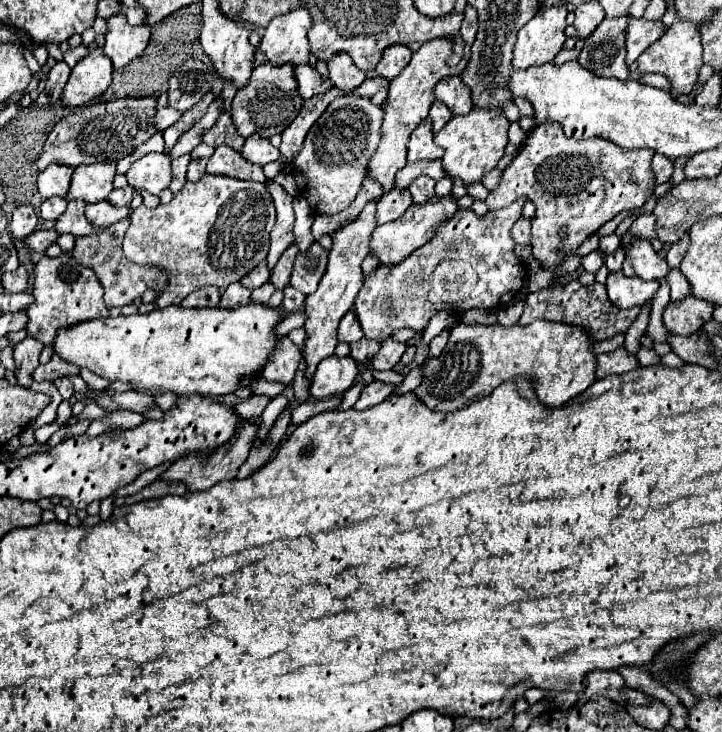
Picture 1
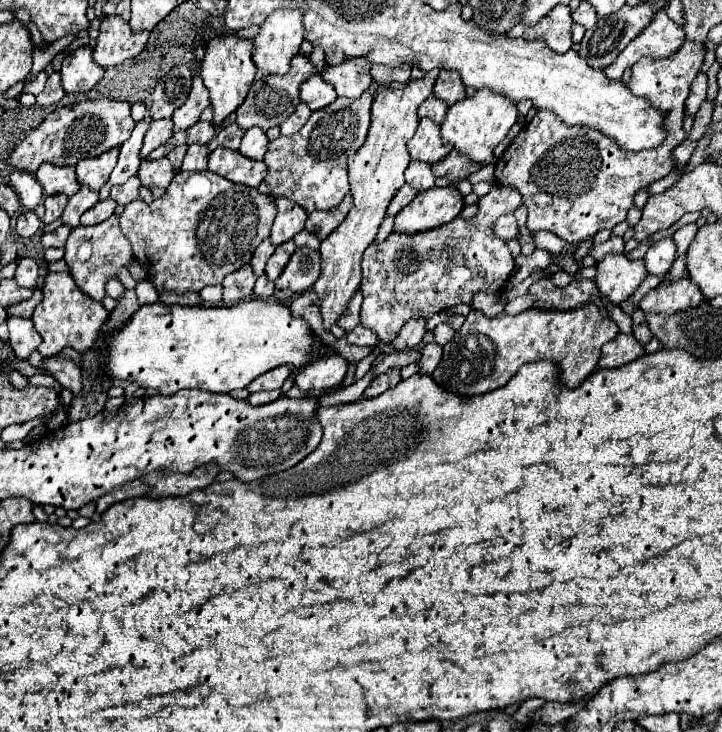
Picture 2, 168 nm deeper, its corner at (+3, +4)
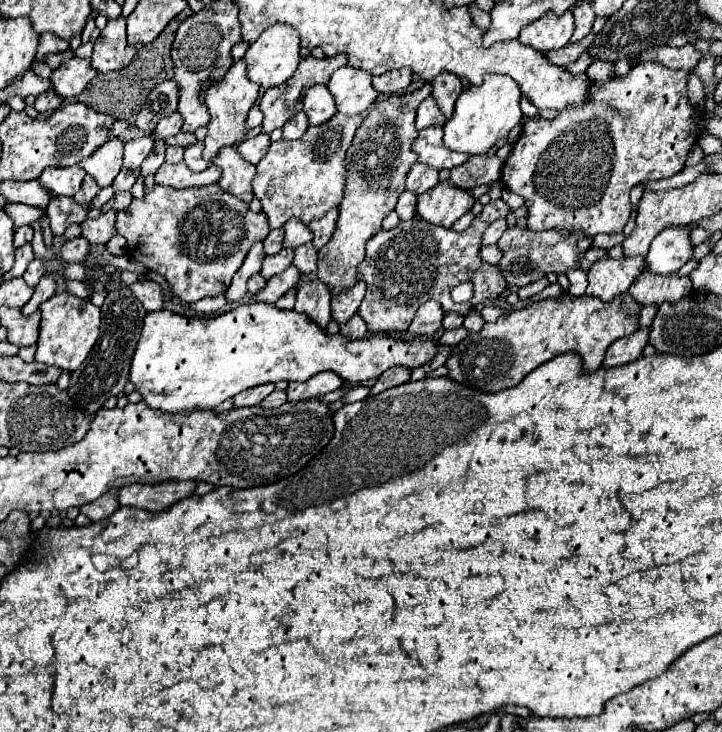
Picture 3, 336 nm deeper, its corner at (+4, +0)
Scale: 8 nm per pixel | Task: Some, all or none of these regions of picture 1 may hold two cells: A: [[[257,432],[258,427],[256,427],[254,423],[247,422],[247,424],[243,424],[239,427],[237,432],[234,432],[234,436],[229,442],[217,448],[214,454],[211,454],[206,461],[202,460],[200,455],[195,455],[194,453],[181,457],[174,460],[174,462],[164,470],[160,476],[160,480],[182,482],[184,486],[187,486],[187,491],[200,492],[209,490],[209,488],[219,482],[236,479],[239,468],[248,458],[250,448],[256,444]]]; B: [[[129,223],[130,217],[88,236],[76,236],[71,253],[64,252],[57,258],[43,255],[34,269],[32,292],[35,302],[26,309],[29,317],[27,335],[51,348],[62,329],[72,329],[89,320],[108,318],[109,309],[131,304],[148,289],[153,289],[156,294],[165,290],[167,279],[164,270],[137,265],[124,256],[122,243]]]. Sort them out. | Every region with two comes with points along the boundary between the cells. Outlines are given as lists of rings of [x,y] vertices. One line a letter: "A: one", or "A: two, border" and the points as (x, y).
A: one
B: two, border (71, 253), (75, 260), (87, 267), (96, 277), (108, 309)

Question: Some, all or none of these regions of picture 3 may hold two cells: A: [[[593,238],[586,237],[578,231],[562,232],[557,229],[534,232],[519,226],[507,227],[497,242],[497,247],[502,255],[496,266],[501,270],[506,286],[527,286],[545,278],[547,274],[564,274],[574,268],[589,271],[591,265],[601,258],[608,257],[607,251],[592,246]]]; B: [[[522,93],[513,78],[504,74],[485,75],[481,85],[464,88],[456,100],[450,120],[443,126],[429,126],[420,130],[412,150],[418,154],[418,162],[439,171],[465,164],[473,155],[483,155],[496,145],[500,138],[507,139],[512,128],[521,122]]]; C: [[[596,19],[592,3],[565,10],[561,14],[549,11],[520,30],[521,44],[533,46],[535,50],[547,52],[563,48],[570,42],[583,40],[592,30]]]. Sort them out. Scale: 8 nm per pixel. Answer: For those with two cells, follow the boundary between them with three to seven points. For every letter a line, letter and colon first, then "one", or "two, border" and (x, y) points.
A: two, border (592, 246), (577, 259), (578, 267)
B: two, border (443, 126), (443, 143), (454, 151), (470, 155)
C: two, border (572, 12), (574, 27), (570, 41)

